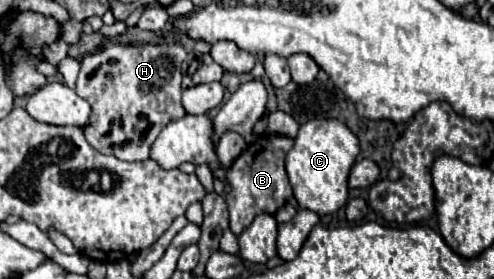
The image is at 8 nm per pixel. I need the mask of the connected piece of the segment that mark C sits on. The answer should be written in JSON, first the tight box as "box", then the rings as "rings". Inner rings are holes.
{"box":[285,118,359,214],"rings":[[[335,118],[309,120],[299,128],[293,150],[285,158],[285,168],[293,194],[301,208],[313,210],[317,214],[337,212],[347,202],[347,176],[359,154],[357,136]]]}

